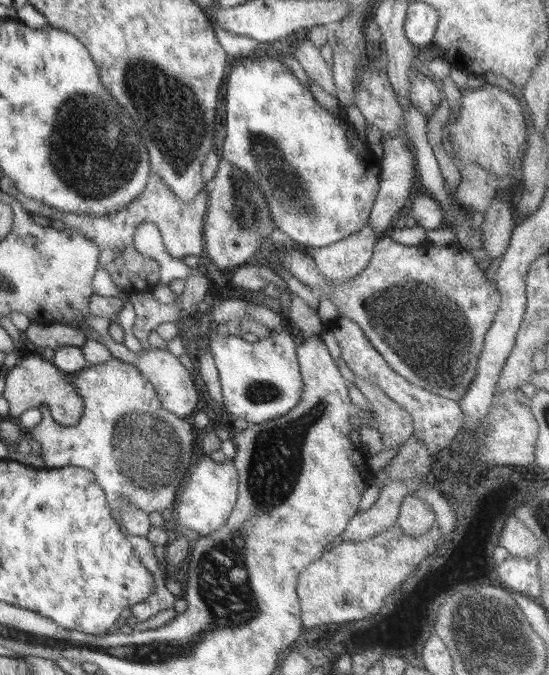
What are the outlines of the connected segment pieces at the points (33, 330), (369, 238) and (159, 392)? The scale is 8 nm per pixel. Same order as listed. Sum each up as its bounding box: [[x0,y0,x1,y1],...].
[[24,322,87,351],[310,222,378,284],[95,326,200,419]]

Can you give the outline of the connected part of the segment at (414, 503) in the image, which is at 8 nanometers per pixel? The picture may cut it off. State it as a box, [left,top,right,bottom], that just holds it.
[397,494,436,536]

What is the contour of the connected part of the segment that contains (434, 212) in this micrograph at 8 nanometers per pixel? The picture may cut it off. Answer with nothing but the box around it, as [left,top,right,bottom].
[406,190,443,230]

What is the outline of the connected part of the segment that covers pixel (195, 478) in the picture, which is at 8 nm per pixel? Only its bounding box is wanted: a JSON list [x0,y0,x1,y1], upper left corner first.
[172,456,238,536]

